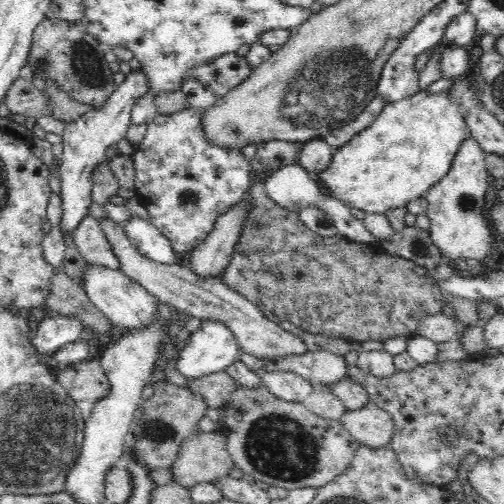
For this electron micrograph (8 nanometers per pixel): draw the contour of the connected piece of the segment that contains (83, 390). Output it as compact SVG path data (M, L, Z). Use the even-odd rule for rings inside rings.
M84 360L72 366L58 366L54 372L54 380L64 386L64 390L74 402L88 400L90 404L94 404L110 392L110 384L98 360Z

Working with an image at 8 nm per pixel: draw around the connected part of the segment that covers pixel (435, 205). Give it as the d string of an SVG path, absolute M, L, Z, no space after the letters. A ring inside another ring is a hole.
M466 138L452 162L450 172L436 182L428 192L428 218L432 222L430 236L432 242L442 250L444 258L452 264L458 260L478 260L484 262L484 256L490 254L490 246L496 240L496 230L492 224L486 224L482 220L482 204L486 202L486 192L492 190L490 186L490 172L486 166L486 152L480 146L478 140Z

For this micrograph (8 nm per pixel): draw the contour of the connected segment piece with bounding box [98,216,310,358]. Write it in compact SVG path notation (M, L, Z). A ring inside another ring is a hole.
M108 216L98 220L98 222L100 222L100 228L104 230L110 246L112 246L112 252L116 254L116 258L120 262L120 270L128 278L132 278L134 282L144 286L144 290L148 290L160 302L166 302L172 308L176 308L178 312L182 312L186 316L192 316L192 318L224 322L232 330L232 334L236 336L238 346L244 352L248 352L256 358L276 358L276 356L304 354L304 352L310 350L308 344L300 336L294 336L292 332L286 332L278 322L266 318L254 302L250 302L246 296L238 294L236 290L228 288L218 276L216 278L212 278L212 276L202 278L200 274L194 272L194 268L180 266L180 264L154 262L154 260L146 258L144 254L140 254L140 250L132 244L128 234L124 232L122 224L114 222Z

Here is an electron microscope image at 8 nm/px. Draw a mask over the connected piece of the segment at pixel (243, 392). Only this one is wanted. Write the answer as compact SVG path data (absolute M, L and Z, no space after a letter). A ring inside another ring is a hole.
M238 384L238 388L230 394L226 404L222 404L218 410L222 414L222 434L226 440L228 456L232 456L234 464L244 474L250 474L256 478L256 482L266 482L270 486L286 490L322 488L334 482L340 474L344 474L350 468L356 450L360 448L360 444L342 428L340 420L318 418L306 410L306 404L300 402L282 402L274 394L270 394L270 390L264 384L258 384L256 388L244 388L242 384Z

